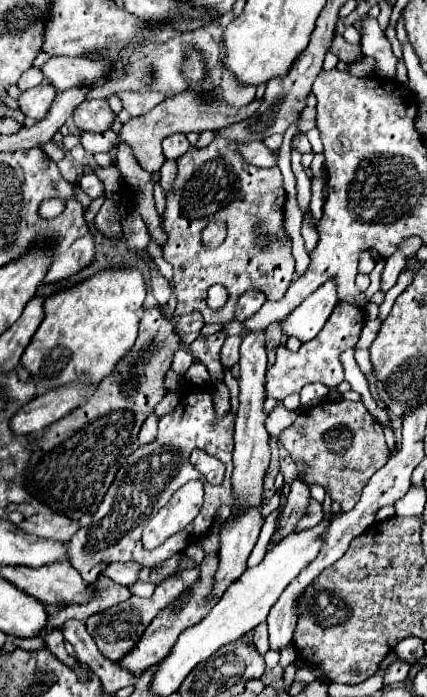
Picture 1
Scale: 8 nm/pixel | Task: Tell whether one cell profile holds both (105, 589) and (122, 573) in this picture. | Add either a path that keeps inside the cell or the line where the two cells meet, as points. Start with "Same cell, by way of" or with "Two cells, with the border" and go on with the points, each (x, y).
Two cells, with the border (104, 573), (109, 579), (112, 579), (114, 582), (130, 587)

